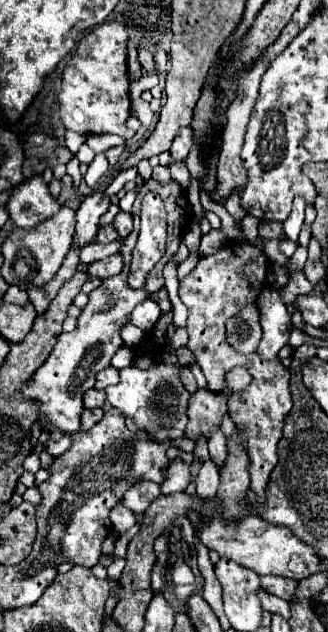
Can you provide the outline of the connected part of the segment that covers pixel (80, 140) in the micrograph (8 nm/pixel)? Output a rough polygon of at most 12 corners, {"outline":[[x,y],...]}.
{"outline":[[72,131],[64,135],[65,146],[77,153],[86,137]]}

